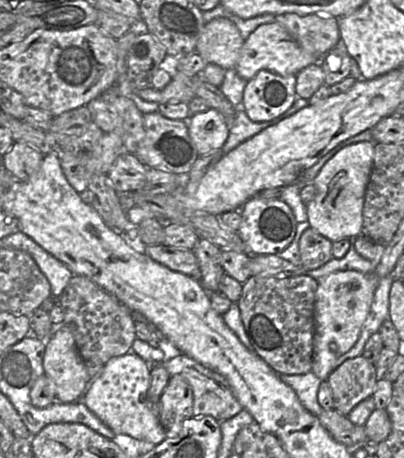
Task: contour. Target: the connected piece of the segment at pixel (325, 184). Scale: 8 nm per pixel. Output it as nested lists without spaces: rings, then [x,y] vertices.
[[[357,142],[339,150],[314,178],[316,195],[307,203],[310,227],[335,242],[362,235],[363,206],[374,157],[374,142]]]

